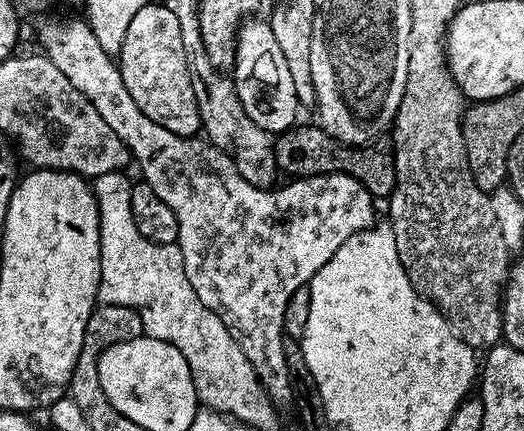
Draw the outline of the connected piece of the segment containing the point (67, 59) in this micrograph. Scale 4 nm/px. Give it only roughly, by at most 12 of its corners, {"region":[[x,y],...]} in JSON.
{"region":[[82,17],[45,57],[173,208],[185,276],[271,401],[285,308],[376,225],[353,176],[262,190],[137,108]]}

